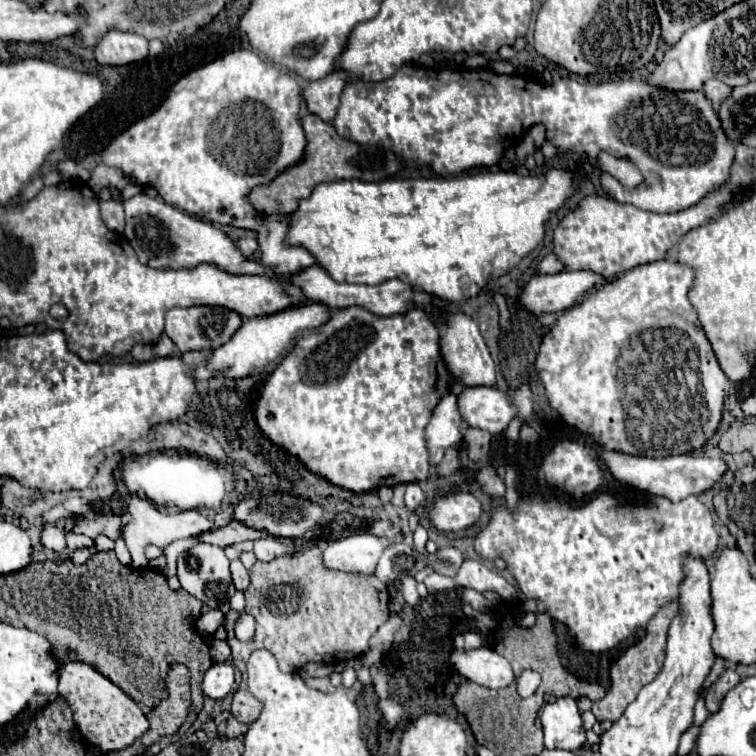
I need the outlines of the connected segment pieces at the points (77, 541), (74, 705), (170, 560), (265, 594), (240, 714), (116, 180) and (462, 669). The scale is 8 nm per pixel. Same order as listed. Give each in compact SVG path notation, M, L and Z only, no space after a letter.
M66 531L66 543L68 543L68 549L72 549L72 551L82 549L82 547L94 547L94 539L90 539L86 535L76 535L70 531Z
M64 663L58 671L58 691L68 701L80 733L102 751L124 749L148 729L148 719L138 703L134 703L122 689L86 663Z
M192 535L192 537L188 537L188 539L174 541L172 545L168 545L168 547L164 549L166 567L164 567L162 573L164 573L166 577L174 577L174 575L176 575L176 561L178 561L178 557L180 557L184 551L188 551L190 547L194 547L194 545L198 543L198 537L200 537L200 535Z
M312 547L312 549L306 549L306 551L296 551L296 555L280 555L276 557L274 561L270 563L262 563L262 561L256 561L254 567L250 569L250 577L252 577L252 583L250 587L244 591L246 595L246 613L250 613L254 619L256 619L256 633L254 633L254 639L242 643L236 639L234 635L234 627L236 627L236 621L238 621L238 613L228 613L226 615L226 631L228 631L228 645L232 647L232 661L234 665L242 671L242 679L244 679L244 669L246 669L246 661L250 657L252 651L256 649L268 649L280 663L280 669L286 671L286 673L296 673L300 671L306 663L340 663L340 661L346 661L346 659L354 659L354 657L362 657L366 651L368 651L368 641L370 637L378 631L378 627L382 623L386 623L390 611L388 611L388 589L386 587L376 587L372 581L374 581L374 575L364 575L364 573L346 573L346 571L334 571L334 569L326 569L324 563L322 563L322 553L318 547Z
M242 683L242 689L238 689L232 695L232 709L230 713L240 721L240 723L252 723L258 719L262 711L262 703L250 695L246 689L246 683Z
M104 163L96 165L92 171L92 177L88 179L88 185L94 193L100 193L106 187L116 187L116 189L124 189L130 183L130 179L116 167L108 167Z
M488 647L472 649L468 653L454 651L450 655L450 665L462 677L490 689L502 689L516 681L510 663L494 649L488 649Z

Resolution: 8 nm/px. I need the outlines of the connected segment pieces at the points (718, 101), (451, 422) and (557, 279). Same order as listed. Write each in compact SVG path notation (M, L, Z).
M712 79L704 85L704 93L708 93L708 99L714 103L714 105L722 105L728 101L728 97L732 95L732 87L724 85L722 81L718 79Z
M452 391L447 393L435 407L426 431L426 447L430 453L430 463L438 465L446 453L446 449L456 447L462 443L464 435L460 431L462 418L457 407L457 398Z
M568 271L556 275L540 275L532 277L522 293L520 307L532 313L550 313L564 311L578 303L578 297L584 297L598 285L606 285L608 279L592 273L592 271Z

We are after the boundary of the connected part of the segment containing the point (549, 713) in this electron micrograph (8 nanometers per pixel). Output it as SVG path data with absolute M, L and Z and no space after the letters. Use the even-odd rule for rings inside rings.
M558 697L540 713L544 745L548 749L578 751L586 743L586 731L582 727L582 717L572 697Z

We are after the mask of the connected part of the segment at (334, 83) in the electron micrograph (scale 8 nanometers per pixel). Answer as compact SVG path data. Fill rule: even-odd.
M336 71L330 73L318 81L310 81L310 85L304 89L304 99L308 105L308 111L318 115L322 121L332 123L336 109L340 105L340 93L346 85L346 73Z

